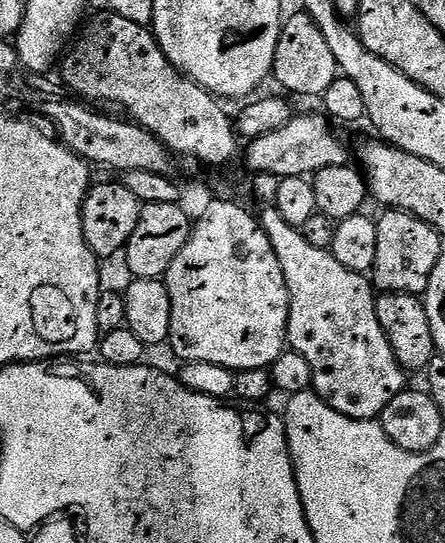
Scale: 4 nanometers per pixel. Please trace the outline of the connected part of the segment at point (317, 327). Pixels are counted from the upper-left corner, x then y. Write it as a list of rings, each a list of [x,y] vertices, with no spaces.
[[[268,207],[264,214],[259,214],[258,220],[270,239],[270,247],[274,247],[274,255],[278,255],[278,263],[282,266],[282,275],[286,279],[286,287],[288,288],[288,345],[291,352],[302,355],[302,359],[306,359],[306,363],[310,363],[312,368],[312,389],[316,396],[322,398],[330,407],[334,407],[334,411],[338,411],[350,419],[376,421],[380,412],[386,407],[386,403],[390,403],[390,399],[394,399],[394,395],[398,395],[406,388],[406,381],[404,381],[406,370],[398,363],[398,359],[382,331],[382,323],[378,323],[378,315],[376,314],[377,294],[374,292],[371,280],[363,273],[355,273],[346,267],[342,267],[342,263],[338,263],[338,259],[334,259],[331,251],[319,249],[308,243],[303,235],[300,234],[299,228],[286,223],[286,219],[282,219],[282,215],[278,215],[276,208]]]

